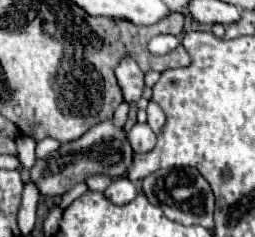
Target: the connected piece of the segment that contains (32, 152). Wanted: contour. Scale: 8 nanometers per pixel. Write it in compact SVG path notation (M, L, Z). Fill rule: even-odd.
M20 134L16 138L16 144L18 144L18 158L20 158L22 166L24 166L24 168L20 168L22 178L24 178L24 182L28 182L28 170L32 168L34 160L36 160L36 144L38 144L38 140L32 138L32 136Z

